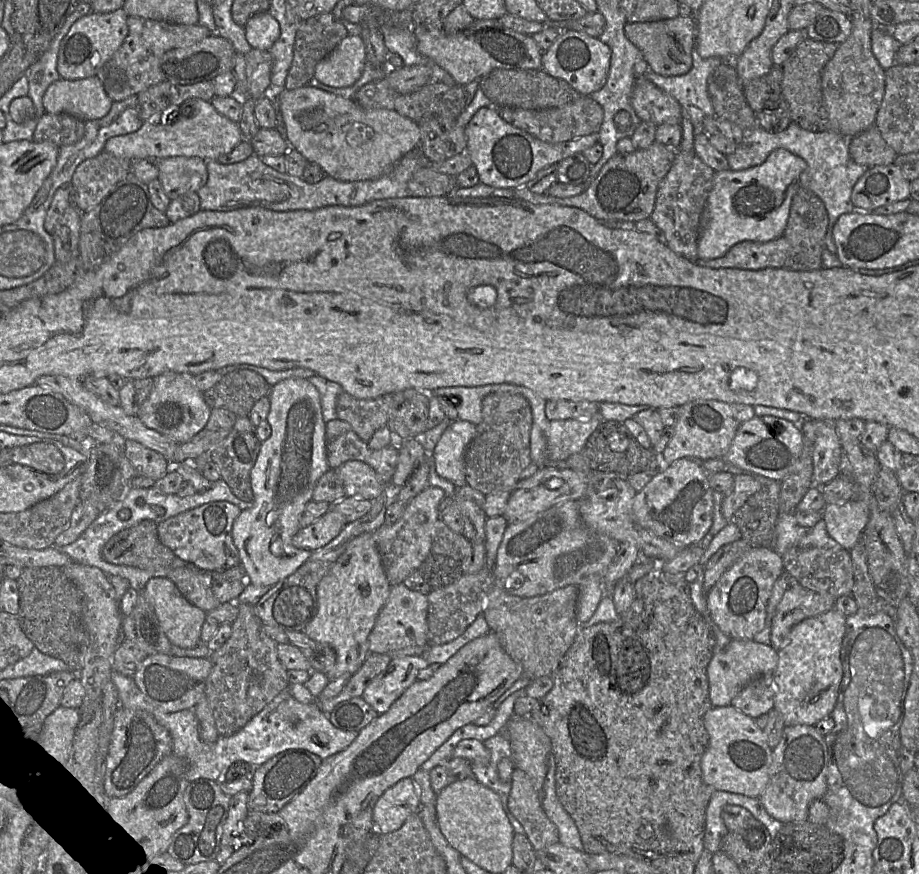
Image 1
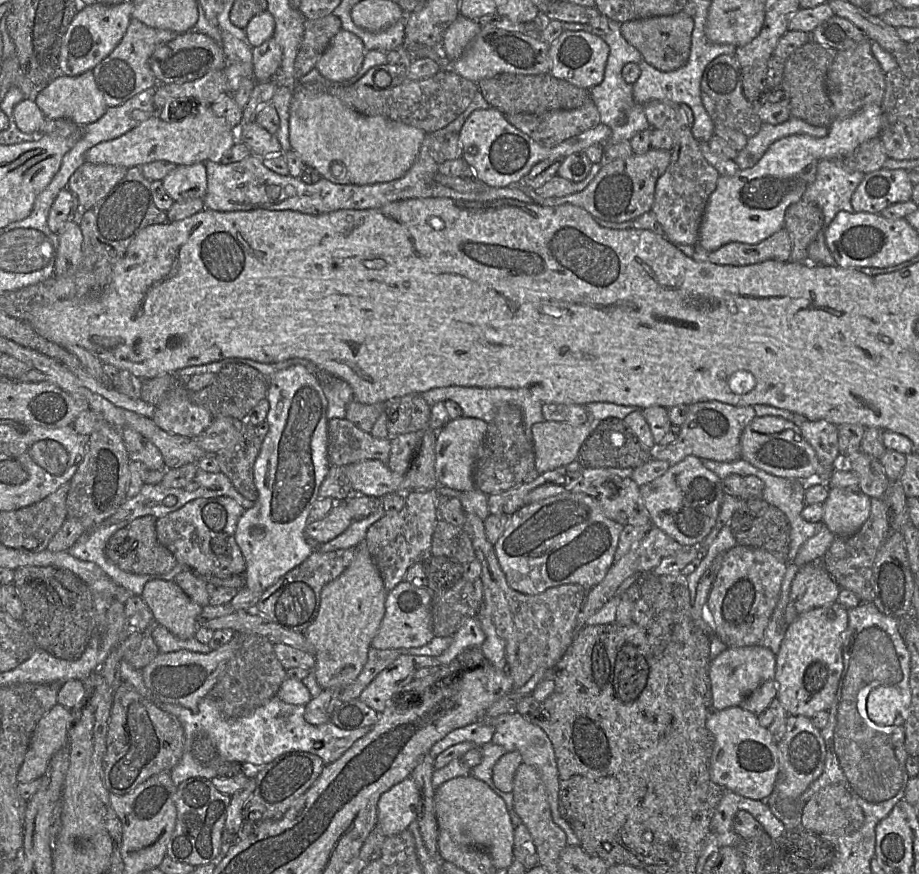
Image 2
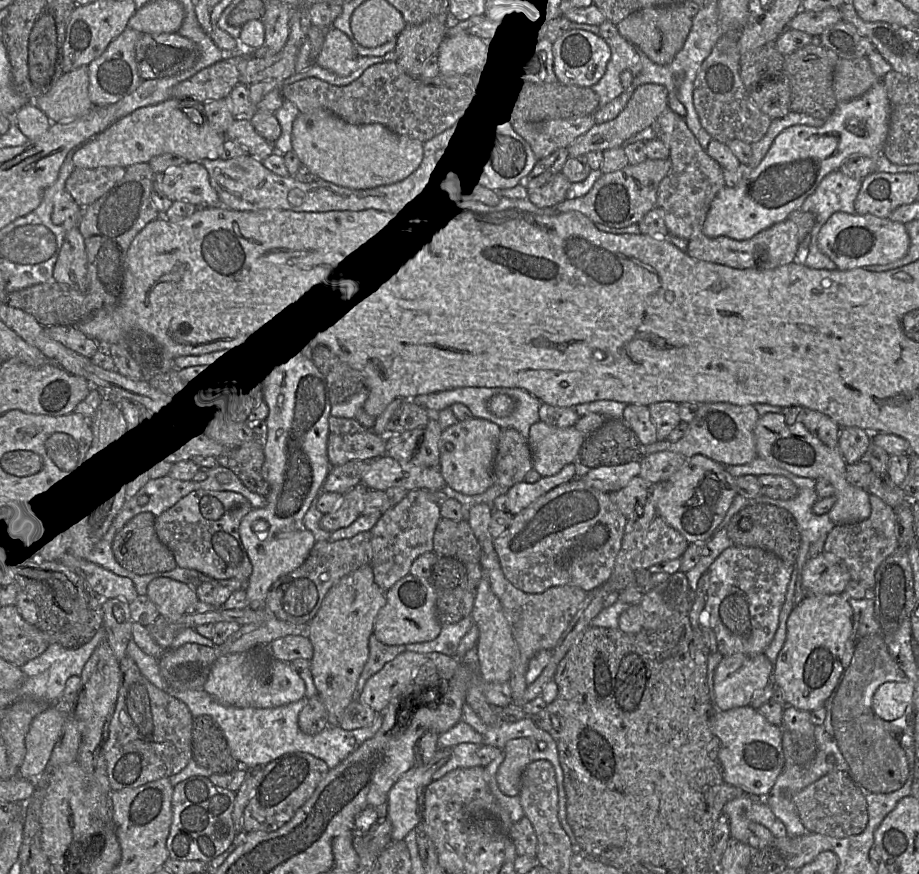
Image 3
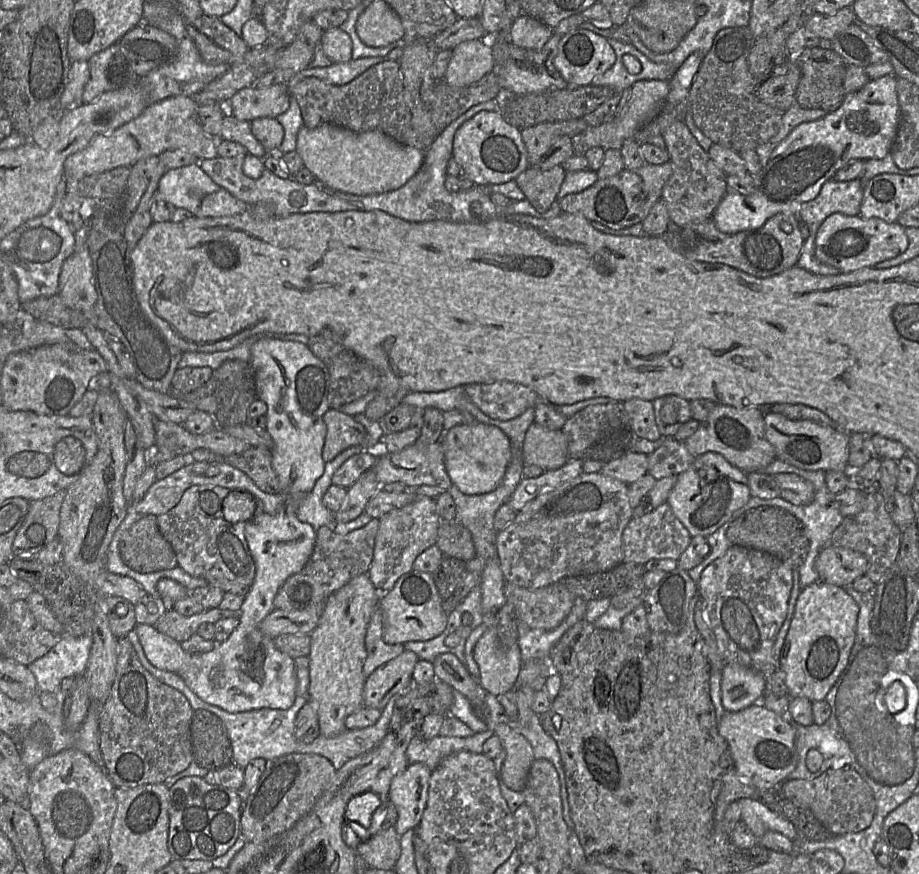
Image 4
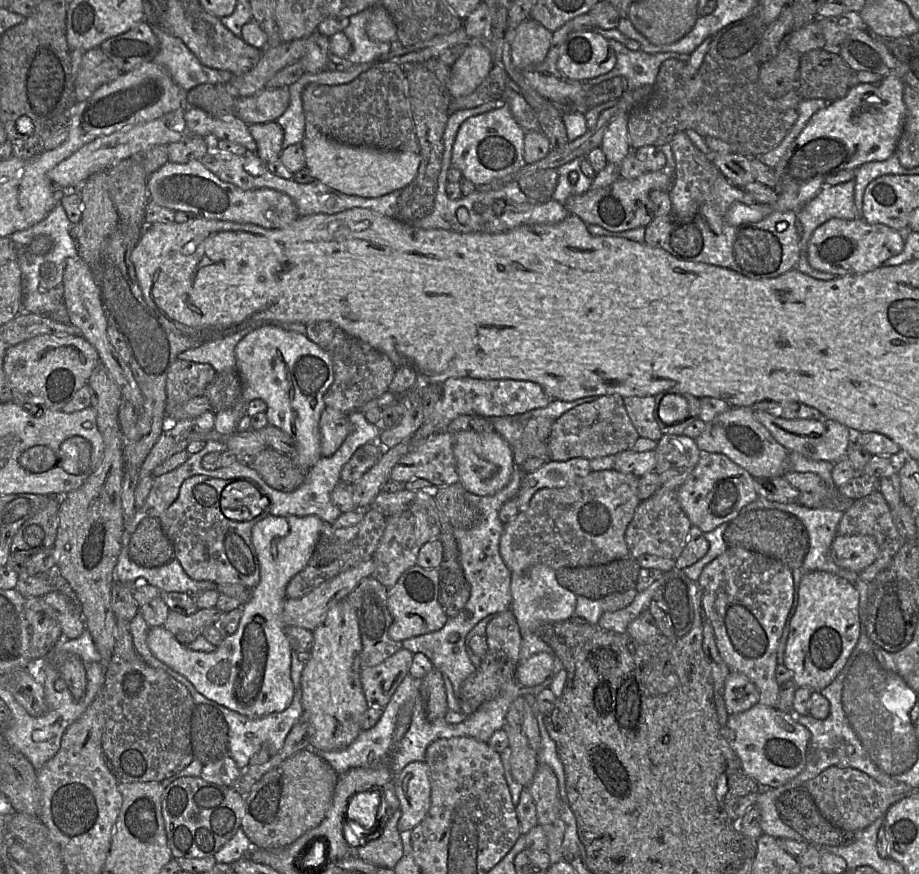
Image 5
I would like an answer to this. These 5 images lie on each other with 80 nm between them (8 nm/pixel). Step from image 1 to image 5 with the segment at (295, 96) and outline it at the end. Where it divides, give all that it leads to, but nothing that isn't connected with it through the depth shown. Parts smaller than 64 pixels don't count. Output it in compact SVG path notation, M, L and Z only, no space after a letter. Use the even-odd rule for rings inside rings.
M327 136L304 137L305 167L314 179L343 194L377 198L402 191L416 176L421 157L414 152L384 151L367 146L350 146Z

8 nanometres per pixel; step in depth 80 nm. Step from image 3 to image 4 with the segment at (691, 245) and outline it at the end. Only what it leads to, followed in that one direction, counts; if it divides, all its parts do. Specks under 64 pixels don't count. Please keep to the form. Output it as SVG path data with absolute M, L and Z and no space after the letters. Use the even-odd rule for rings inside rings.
M777 213L770 217L761 227L740 231L735 234L723 233L716 227L712 218L678 227L670 225L662 235L668 245L688 259L711 263L723 263L758 278L770 277L796 265L801 253L804 239L797 225L797 215Z

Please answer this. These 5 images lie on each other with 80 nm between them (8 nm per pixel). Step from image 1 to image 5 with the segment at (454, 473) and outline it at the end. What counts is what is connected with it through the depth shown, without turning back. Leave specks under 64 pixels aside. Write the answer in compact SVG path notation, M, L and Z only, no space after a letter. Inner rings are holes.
M472 429L460 430L454 435L453 452L459 482L472 494L492 496L511 479L515 466L512 446L496 431L478 433Z

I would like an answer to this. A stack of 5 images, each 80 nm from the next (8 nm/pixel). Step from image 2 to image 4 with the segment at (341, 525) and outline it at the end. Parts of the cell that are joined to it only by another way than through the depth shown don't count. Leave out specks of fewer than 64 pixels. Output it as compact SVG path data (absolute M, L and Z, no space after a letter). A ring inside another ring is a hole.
M372 468L364 472L356 482L347 488L345 501L334 513L335 523L350 522L361 515L367 502L380 487Z

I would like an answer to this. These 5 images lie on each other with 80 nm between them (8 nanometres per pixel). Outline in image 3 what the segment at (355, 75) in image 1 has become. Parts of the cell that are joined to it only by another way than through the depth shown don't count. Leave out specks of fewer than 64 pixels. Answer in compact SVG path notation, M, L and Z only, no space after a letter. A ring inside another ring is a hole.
M330 28L316 64L339 76L348 76L356 70L358 57L350 38L343 31Z

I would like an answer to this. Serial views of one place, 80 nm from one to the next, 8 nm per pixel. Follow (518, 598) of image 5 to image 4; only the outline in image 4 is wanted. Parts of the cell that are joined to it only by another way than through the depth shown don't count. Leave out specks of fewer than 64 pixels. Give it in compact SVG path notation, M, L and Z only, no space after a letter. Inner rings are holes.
M565 619L553 630L531 629L523 621L518 621L518 645L521 650L521 664L530 660L548 660L551 649L567 631Z

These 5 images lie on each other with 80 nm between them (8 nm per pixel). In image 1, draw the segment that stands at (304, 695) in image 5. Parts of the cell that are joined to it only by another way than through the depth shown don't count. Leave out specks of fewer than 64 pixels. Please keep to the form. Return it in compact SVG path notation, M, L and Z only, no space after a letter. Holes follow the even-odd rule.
M372 533L355 537L320 580L317 585L317 610L304 633L334 650L335 665L325 674L329 681L344 673L354 674L360 669L369 654L368 637L390 590L391 585L386 578Z

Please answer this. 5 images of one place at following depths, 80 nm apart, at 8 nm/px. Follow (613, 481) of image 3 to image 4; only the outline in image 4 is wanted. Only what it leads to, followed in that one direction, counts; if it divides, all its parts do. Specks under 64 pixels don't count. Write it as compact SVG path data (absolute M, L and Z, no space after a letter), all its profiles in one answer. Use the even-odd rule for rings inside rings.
M632 451L605 463L600 473L630 485L645 475L647 469L648 455Z

